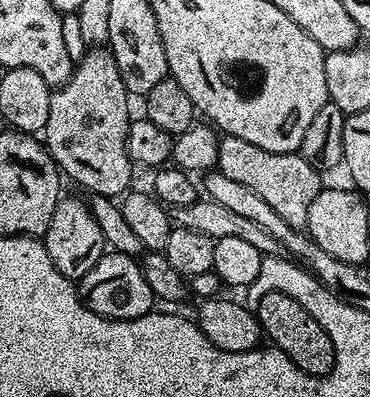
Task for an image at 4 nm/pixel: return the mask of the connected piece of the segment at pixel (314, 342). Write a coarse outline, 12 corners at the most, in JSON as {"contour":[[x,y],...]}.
{"contour":[[289,295],[255,303],[264,336],[299,370],[326,377],[329,335]]}

